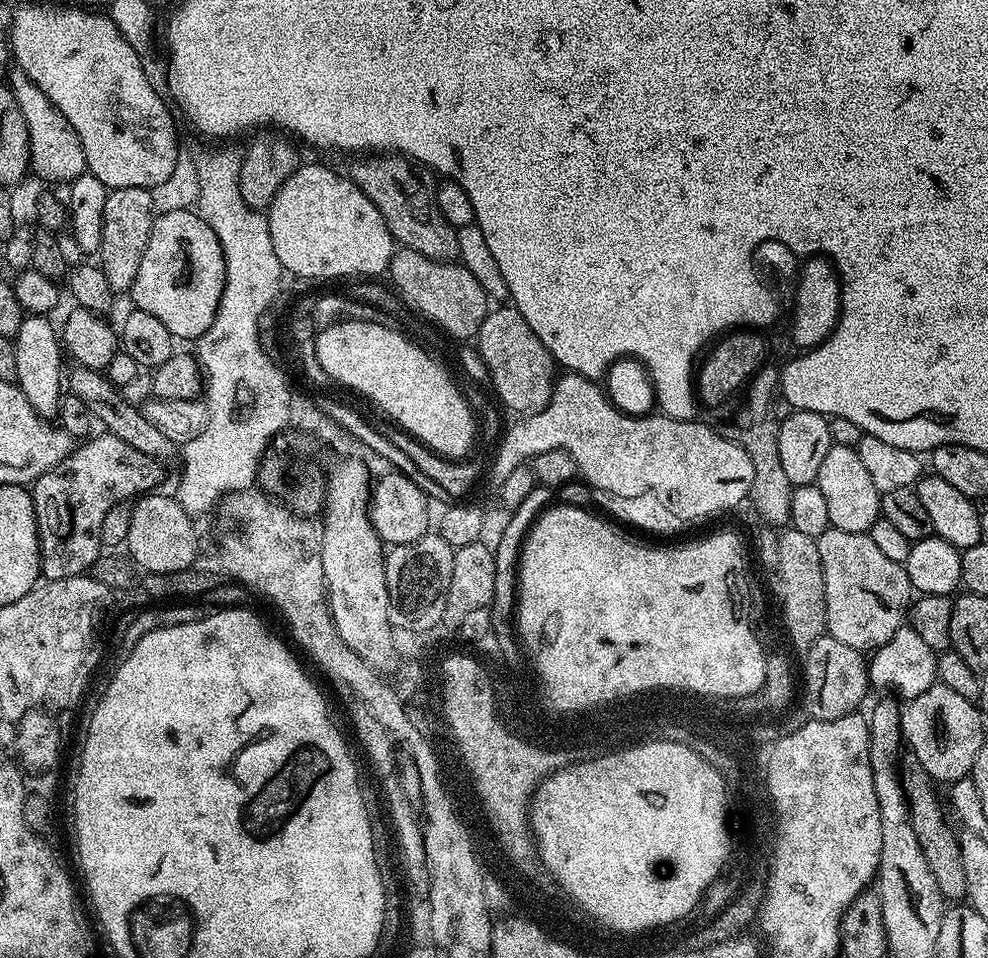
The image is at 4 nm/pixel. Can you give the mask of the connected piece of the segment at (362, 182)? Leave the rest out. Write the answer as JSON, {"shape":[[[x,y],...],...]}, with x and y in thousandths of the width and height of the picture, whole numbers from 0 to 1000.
{"shape":[[[381,161],[376,165],[365,167],[368,167],[365,171],[357,173],[354,186],[368,199],[370,207],[374,207],[374,211],[379,211],[379,215],[383,215],[391,236],[397,241],[398,252],[404,253],[408,258],[419,261],[436,271],[461,272],[466,266],[464,248],[462,247],[463,239],[453,234],[451,228],[447,228],[447,223],[443,219],[443,211],[441,210],[443,192],[442,189],[437,189],[439,187],[438,181],[434,176],[401,161]]]}

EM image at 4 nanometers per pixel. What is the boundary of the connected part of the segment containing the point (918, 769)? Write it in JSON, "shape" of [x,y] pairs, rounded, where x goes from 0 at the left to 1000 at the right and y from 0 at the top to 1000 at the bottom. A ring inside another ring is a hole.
{"shape":[[[916,784],[909,793],[911,819],[919,835],[919,857],[925,866],[925,875],[929,875],[929,883],[933,883],[933,891],[937,891],[937,904],[941,904],[941,912],[945,912],[945,921],[949,921],[949,929],[956,941],[968,942],[977,934],[978,912],[974,908],[974,891],[969,870],[964,870],[960,856],[955,853],[955,843],[947,832],[948,819],[937,808],[933,795],[925,791],[925,787]]]}

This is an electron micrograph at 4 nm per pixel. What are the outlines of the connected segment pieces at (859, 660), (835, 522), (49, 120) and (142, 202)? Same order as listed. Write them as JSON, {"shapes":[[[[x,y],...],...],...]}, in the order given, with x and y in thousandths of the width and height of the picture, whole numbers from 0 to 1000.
{"shapes":[[[[835,662],[822,671],[821,676],[817,677],[816,685],[818,690],[814,693],[814,710],[818,713],[819,720],[826,725],[826,731],[818,735],[817,746],[823,752],[843,752],[867,742],[871,738],[869,735],[873,733],[874,725],[881,722],[876,682],[864,678],[864,674],[856,674],[856,670],[848,670],[848,666]]],[[[843,463],[840,470],[836,470],[836,479],[828,490],[825,504],[836,520],[836,529],[838,529],[843,551],[882,556],[885,545],[892,542],[893,515],[885,507],[881,495],[877,492],[877,485],[872,483],[872,478],[868,478],[865,468]]],[[[13,70],[7,76],[6,89],[13,96],[22,122],[25,123],[30,147],[30,167],[34,175],[53,188],[65,188],[64,190],[72,190],[86,183],[87,172],[83,148],[71,132],[69,124],[53,110],[51,102],[47,102],[47,98],[43,98],[40,91],[18,70]]],[[[114,196],[106,204],[99,276],[114,306],[129,306],[140,286],[140,278],[144,278],[144,265],[148,265],[148,253],[156,229],[154,205],[149,196]]]]}

